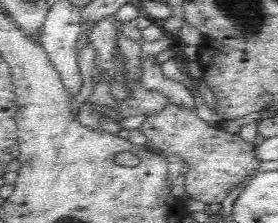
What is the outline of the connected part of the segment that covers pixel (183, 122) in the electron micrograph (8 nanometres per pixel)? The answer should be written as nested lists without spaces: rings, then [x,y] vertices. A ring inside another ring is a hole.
[[[174,104],[166,107],[158,115],[150,115],[140,125],[138,131],[165,155],[178,155],[184,165],[189,165],[185,191],[206,205],[222,203],[231,190],[248,178],[252,170],[259,165],[254,144],[245,141],[240,134],[224,131],[222,126],[210,127],[195,111],[181,109]]]

